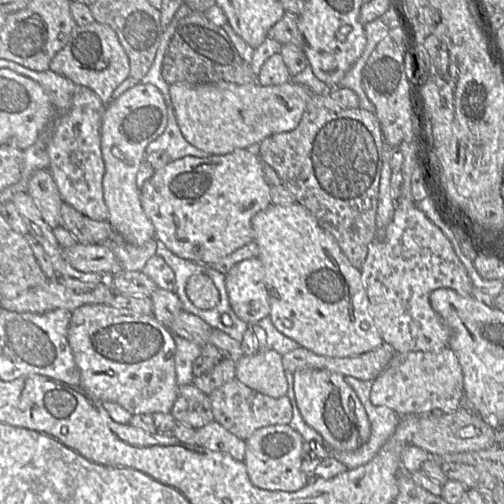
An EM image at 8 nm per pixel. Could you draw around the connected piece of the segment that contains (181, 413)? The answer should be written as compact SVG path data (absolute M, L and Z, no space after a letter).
M194 384L178 386L177 398L170 413L175 421L196 430L214 421L209 396Z

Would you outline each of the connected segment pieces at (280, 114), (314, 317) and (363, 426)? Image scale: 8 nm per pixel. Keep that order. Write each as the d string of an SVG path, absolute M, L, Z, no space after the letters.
M292 81L279 85L238 85L231 82L207 84L176 83L169 94L184 138L210 155L224 155L260 143L265 138L295 129L305 111L310 90Z
M299 203L290 206L270 204L267 208L260 211L252 218L252 228L253 240L258 246L258 258L263 265L265 273L265 283L271 308L269 318L280 333L297 342L301 348L307 349L321 356L335 358L357 356L372 351L384 344L370 313L369 301L361 280L360 270L350 263L335 239L319 225L315 217L305 207Z
M300 369L293 373L296 406L304 421L337 451L355 451L370 437L365 408L344 376L323 369Z

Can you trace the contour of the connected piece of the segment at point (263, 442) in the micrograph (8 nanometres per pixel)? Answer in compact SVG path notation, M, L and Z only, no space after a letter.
M289 424L257 429L246 440L243 460L251 482L258 488L271 491L294 492L304 488L310 482L301 470L304 442L301 434Z

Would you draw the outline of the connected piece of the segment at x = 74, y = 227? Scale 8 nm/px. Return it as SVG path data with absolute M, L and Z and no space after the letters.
M63 202L60 210L61 225L81 244L104 244L114 230L108 221L95 221Z

